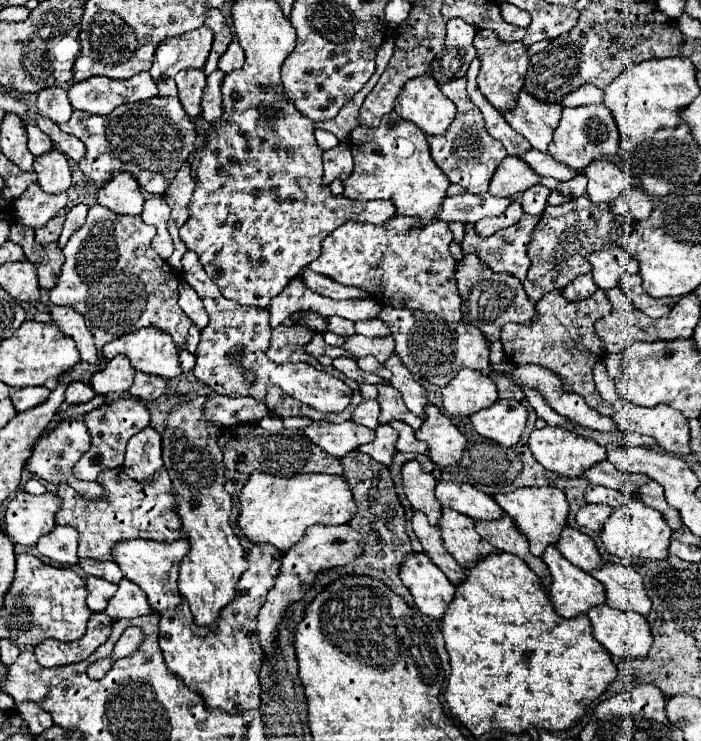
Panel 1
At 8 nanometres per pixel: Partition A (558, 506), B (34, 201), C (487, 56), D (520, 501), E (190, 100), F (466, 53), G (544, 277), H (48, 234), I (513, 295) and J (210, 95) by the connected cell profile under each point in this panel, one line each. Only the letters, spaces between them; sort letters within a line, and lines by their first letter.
A D
B
C
E
F
G
H
I
J

